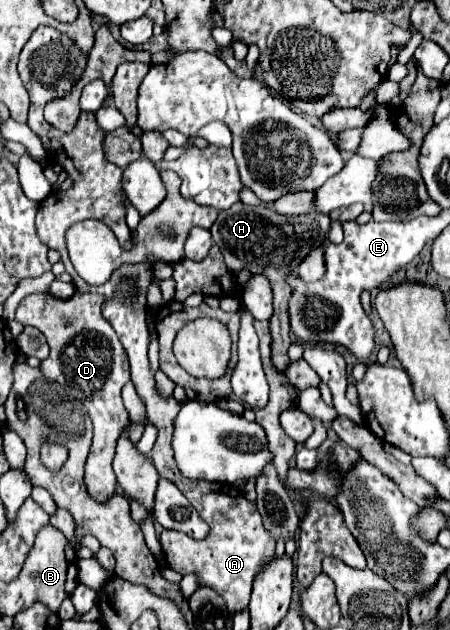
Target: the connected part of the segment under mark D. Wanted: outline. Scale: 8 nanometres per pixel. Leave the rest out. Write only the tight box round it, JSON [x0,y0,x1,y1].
[17,292,129,504]

